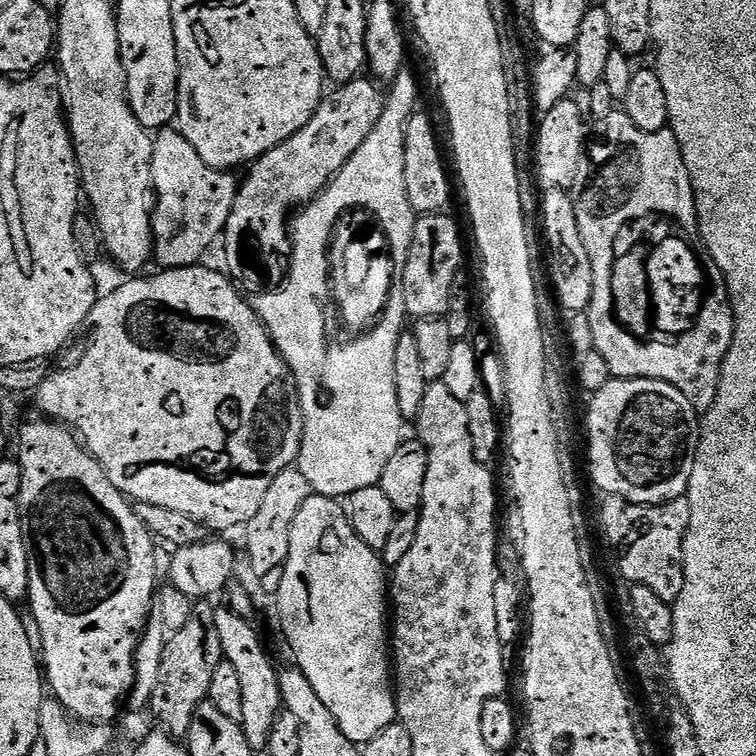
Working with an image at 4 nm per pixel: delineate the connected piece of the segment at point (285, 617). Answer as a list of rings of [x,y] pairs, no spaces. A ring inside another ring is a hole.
[[[313,495],[308,501],[301,504],[297,518],[294,519],[293,530],[290,531],[290,552],[289,558],[284,563],[285,574],[282,579],[282,586],[278,595],[280,602],[280,620],[284,623],[284,632],[288,635],[288,642],[292,646],[292,652],[296,655],[298,667],[310,678],[310,684],[314,690],[318,690],[318,698],[326,702],[326,710],[334,714],[339,722],[342,734],[357,746],[362,746],[374,738],[374,734],[382,734],[386,726],[397,723],[396,715],[396,694],[394,691],[394,668],[390,663],[390,576],[386,571],[384,562],[378,555],[377,549],[366,546],[362,538],[354,530],[354,526],[348,520],[348,513],[345,505],[339,499],[331,496]]]

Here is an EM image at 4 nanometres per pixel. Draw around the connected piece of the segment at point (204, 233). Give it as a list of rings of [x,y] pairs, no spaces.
[[[169,126],[159,129],[155,133],[152,141],[152,187],[156,190],[156,209],[152,215],[152,247],[154,249],[155,263],[160,263],[161,269],[167,270],[169,268],[191,268],[199,265],[200,260],[208,252],[208,247],[212,243],[219,241],[224,235],[224,227],[228,224],[230,218],[230,210],[234,206],[234,198],[236,197],[236,189],[238,187],[238,180],[231,171],[222,168],[211,168],[206,166],[206,162],[202,162],[202,158],[198,158],[198,150],[194,150],[194,146],[190,146],[190,142],[186,142],[186,138],[175,127]]]

